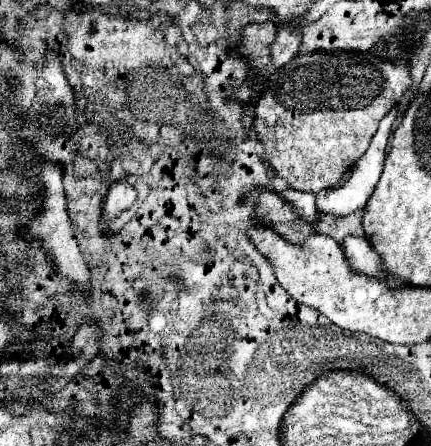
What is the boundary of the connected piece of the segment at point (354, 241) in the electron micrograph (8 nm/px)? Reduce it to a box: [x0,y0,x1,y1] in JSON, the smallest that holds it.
[343,237,405,289]

